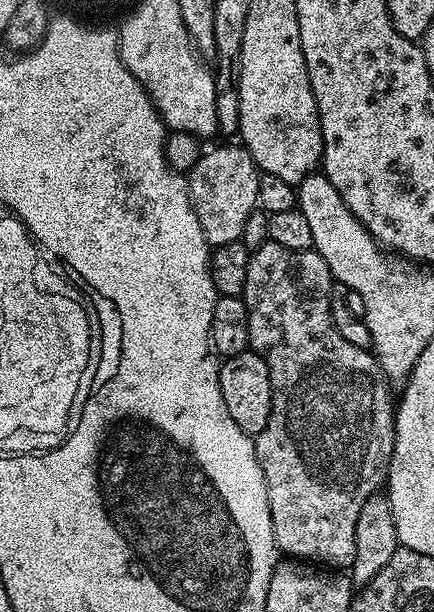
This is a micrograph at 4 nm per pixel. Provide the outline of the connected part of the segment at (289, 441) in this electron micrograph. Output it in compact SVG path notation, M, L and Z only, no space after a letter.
M267 240L250 255L248 276L244 280L244 288L240 296L246 301L248 308L250 349L266 359L270 373L270 386L274 389L268 424L264 424L264 428L253 439L252 454L258 460L258 467L264 472L264 480L268 488L268 504L272 516L272 532L276 544L283 555L294 560L321 564L326 568L349 568L353 566L356 556L356 520L360 520L360 510L364 508L364 504L370 498L375 497L383 489L386 476L390 472L390 461L394 451L396 398L395 395L390 395L392 383L380 368L373 353L369 349L356 348L356 344L348 344L348 340L344 340L344 336L340 336L340 332L336 332L334 322L330 318L331 285L332 279L328 264L320 257L317 250L313 248L293 250L292 248L284 248L284 244L276 244Z

